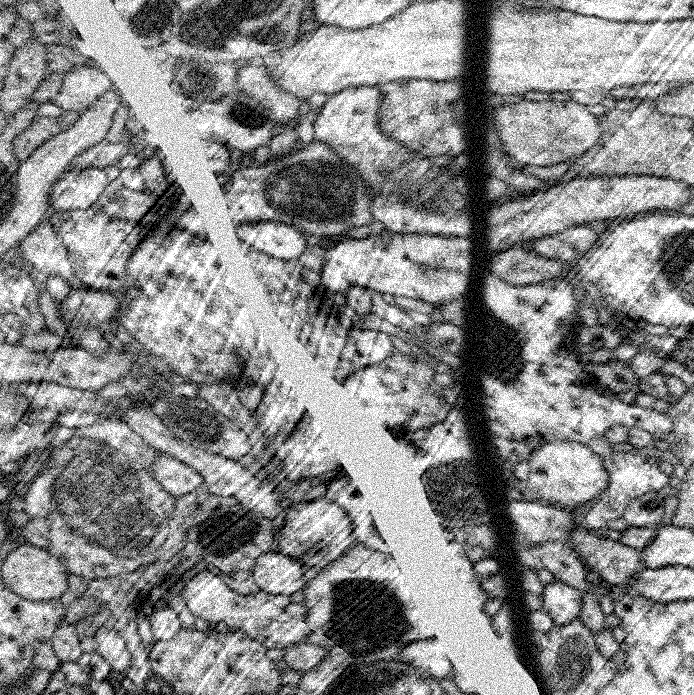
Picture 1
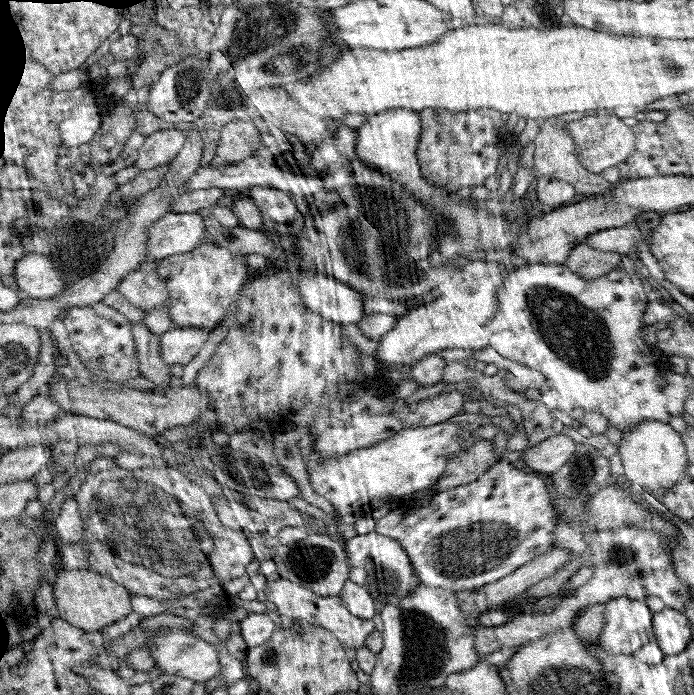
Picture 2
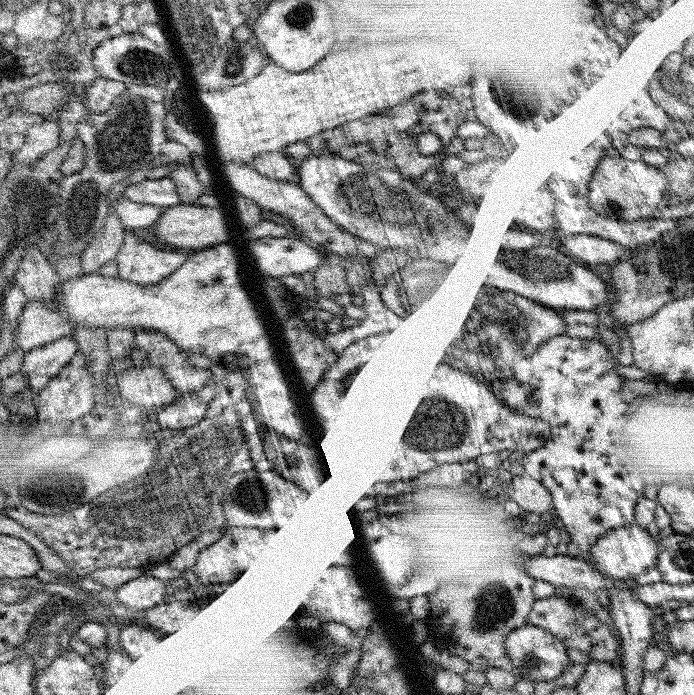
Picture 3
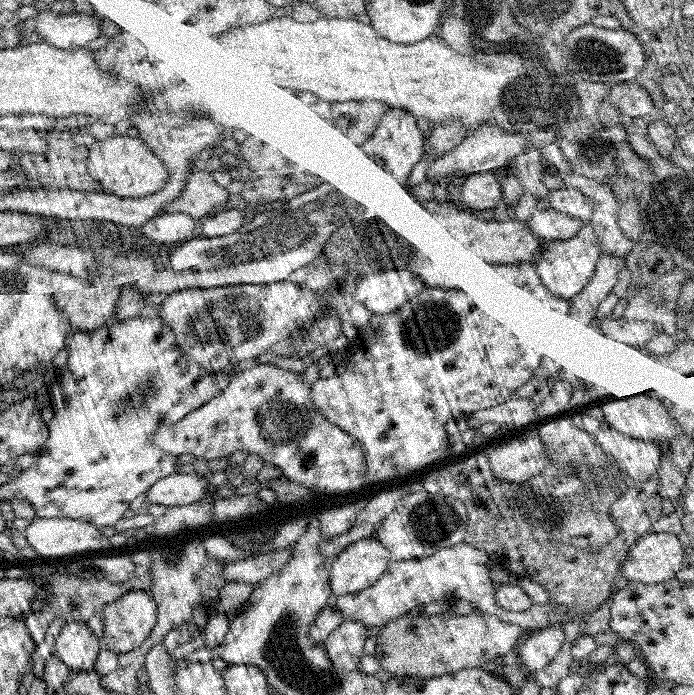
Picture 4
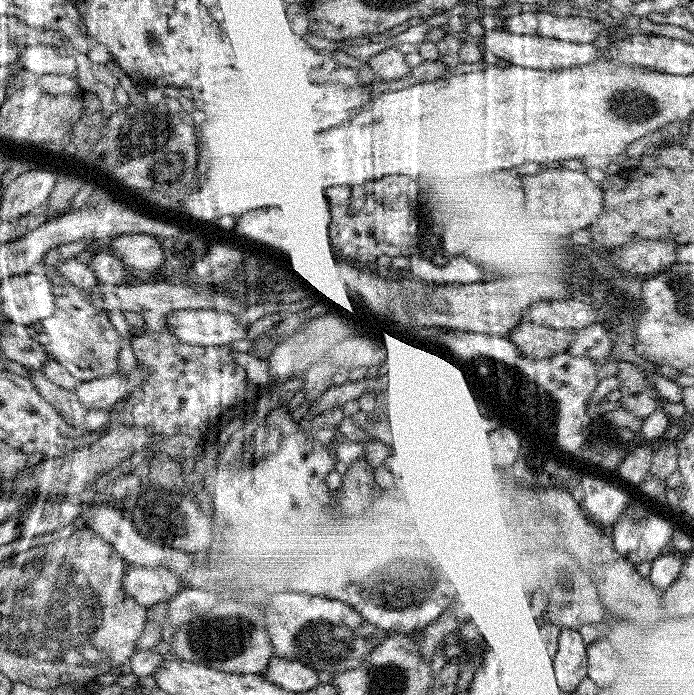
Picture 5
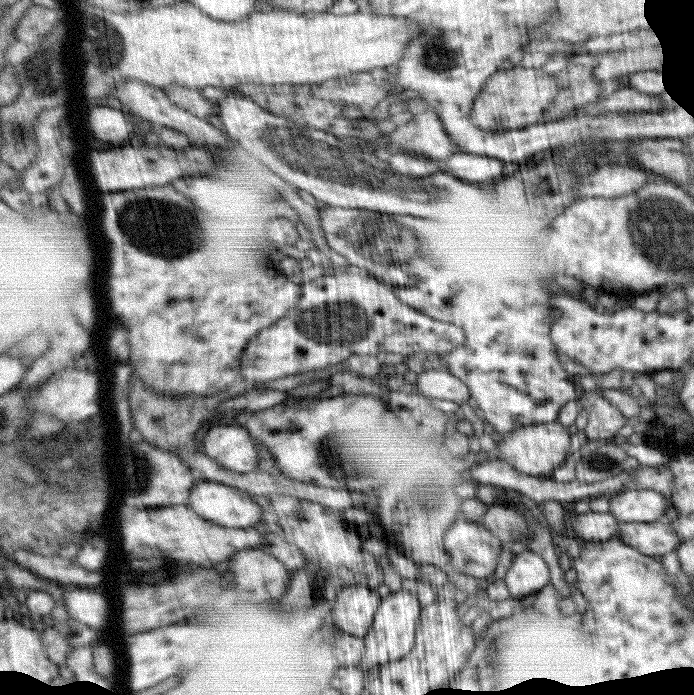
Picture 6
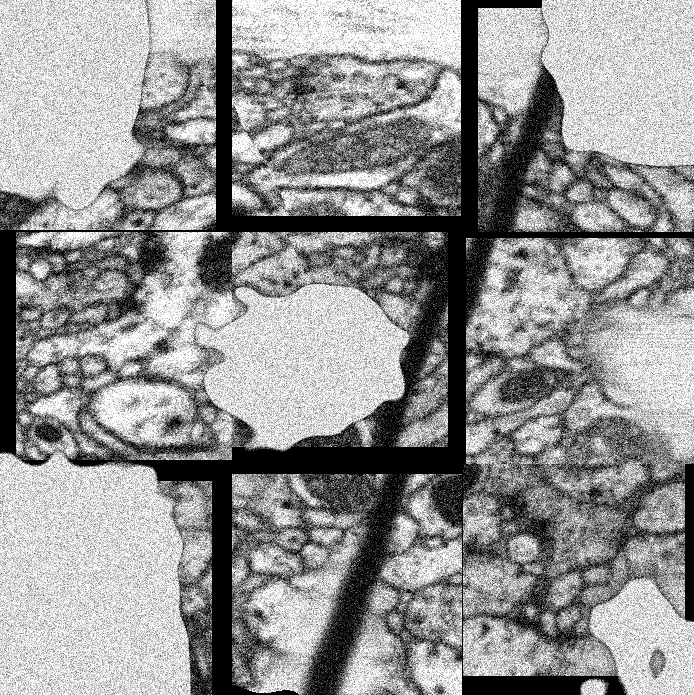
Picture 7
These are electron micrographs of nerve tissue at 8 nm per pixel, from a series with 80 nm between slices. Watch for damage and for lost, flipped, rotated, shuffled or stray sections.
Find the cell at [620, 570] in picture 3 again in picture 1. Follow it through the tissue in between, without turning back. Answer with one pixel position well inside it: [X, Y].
[568, 473]

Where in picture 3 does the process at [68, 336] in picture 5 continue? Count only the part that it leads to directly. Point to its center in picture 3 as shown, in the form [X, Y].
[140, 261]

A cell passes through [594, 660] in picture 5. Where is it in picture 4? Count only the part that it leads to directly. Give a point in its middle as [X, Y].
[77, 646]

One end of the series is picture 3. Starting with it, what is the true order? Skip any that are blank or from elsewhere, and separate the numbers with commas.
3, 6, 4, 7, 1, 2, 5

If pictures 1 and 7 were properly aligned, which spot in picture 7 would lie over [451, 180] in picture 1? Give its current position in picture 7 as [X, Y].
[320, 142]

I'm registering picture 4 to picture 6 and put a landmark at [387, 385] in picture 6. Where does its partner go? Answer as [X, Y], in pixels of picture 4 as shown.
[226, 494]

